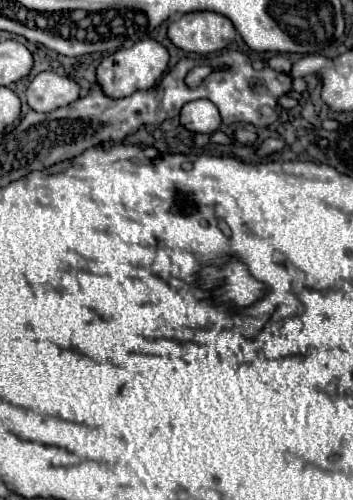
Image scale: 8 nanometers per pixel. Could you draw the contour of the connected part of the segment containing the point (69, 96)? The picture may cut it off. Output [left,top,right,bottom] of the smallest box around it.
[26,71,80,113]

